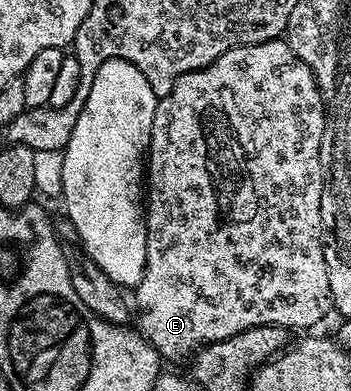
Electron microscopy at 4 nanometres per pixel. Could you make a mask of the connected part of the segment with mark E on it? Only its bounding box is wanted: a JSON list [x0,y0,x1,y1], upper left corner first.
[133,38,334,362]

